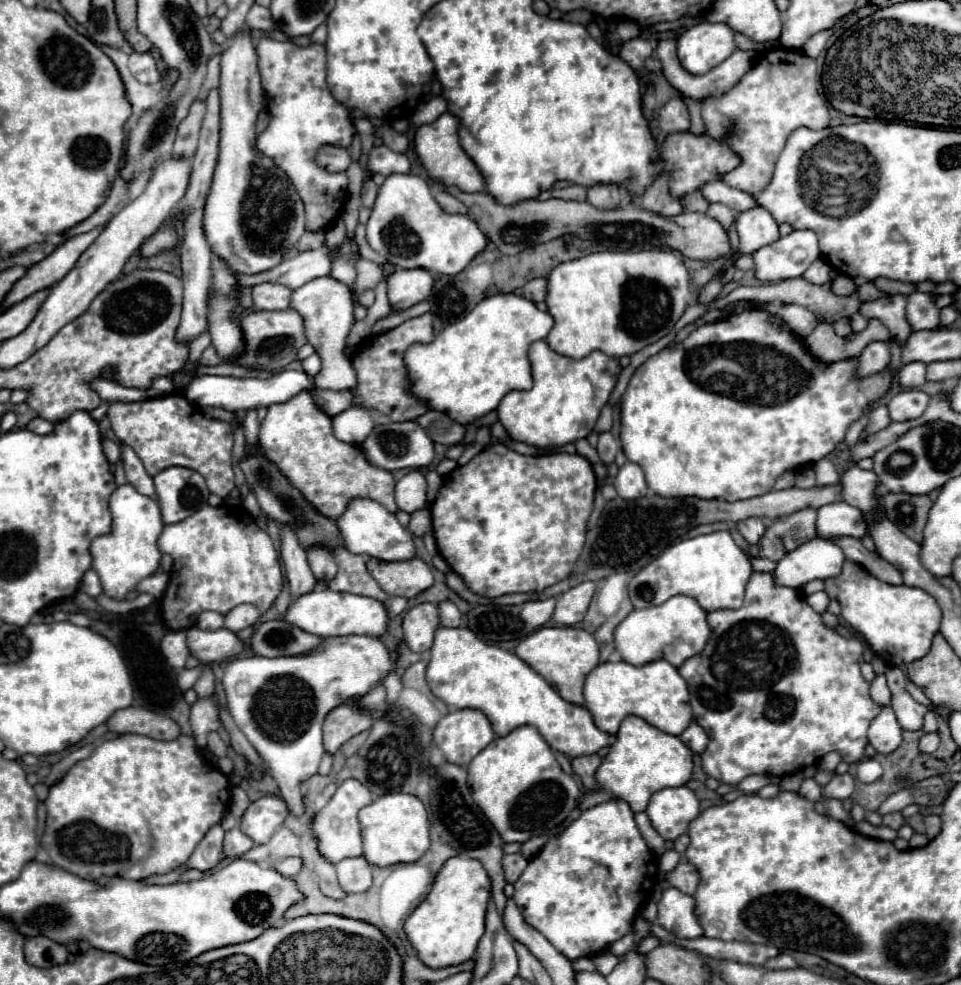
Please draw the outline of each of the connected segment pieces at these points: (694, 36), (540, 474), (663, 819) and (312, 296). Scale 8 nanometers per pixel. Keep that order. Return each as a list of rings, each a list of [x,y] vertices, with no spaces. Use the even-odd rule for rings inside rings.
[[[697,23],[677,39],[677,55],[685,71],[707,73],[737,49],[735,33],[725,23]]]
[[[495,441],[467,465],[449,473],[431,505],[431,521],[439,553],[477,595],[493,599],[507,593],[543,591],[565,579],[573,569],[585,543],[587,517],[593,509],[595,489],[597,477],[593,467],[581,455],[555,453],[527,457]]]
[[[667,787],[649,801],[647,815],[663,839],[677,839],[687,833],[689,821],[699,815],[699,799],[689,787]]]
[[[333,277],[313,279],[293,291],[293,309],[305,315],[305,333],[309,335],[307,341],[317,349],[323,361],[321,373],[315,375],[315,387],[329,391],[353,391],[357,387],[357,375],[351,361],[345,355],[347,335],[355,325],[355,301],[351,287]]]

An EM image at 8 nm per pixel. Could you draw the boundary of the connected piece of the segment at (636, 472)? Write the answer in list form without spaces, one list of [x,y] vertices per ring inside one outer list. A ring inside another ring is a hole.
[[[627,461],[615,477],[615,489],[617,489],[617,495],[623,499],[639,499],[641,495],[645,495],[649,487],[647,487],[643,469],[637,463]]]

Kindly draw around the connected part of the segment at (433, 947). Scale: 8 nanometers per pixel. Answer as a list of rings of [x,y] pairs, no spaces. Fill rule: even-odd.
[[[457,855],[451,857],[431,887],[425,901],[405,921],[405,933],[419,957],[429,967],[447,967],[469,961],[485,933],[485,917],[491,899],[491,879],[481,861]]]

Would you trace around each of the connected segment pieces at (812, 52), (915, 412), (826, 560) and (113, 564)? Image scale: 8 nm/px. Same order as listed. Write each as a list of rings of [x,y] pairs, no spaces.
[[[851,11],[851,13],[847,13],[845,17],[841,17],[831,29],[825,29],[825,31],[819,31],[817,35],[813,35],[805,45],[803,45],[803,53],[807,55],[807,57],[811,57],[811,59],[817,59],[819,57],[819,53],[821,51],[825,51],[825,47],[827,47],[827,39],[835,33],[835,31],[839,31],[841,27],[843,27],[843,23],[853,15],[855,11]]]
[[[919,389],[901,391],[889,401],[889,415],[893,421],[917,419],[927,409],[927,403],[929,403],[929,397],[925,391],[919,391]]]
[[[815,537],[795,551],[787,553],[775,567],[775,581],[785,587],[799,589],[815,579],[829,579],[841,575],[843,551],[827,539]]]
[[[129,483],[113,491],[109,507],[113,515],[113,529],[109,535],[101,535],[91,543],[93,569],[101,577],[105,595],[113,599],[125,599],[125,595],[133,591],[141,579],[153,575],[159,569],[161,551],[157,547],[157,539],[163,533],[165,523],[159,503],[137,493],[137,489]]]

